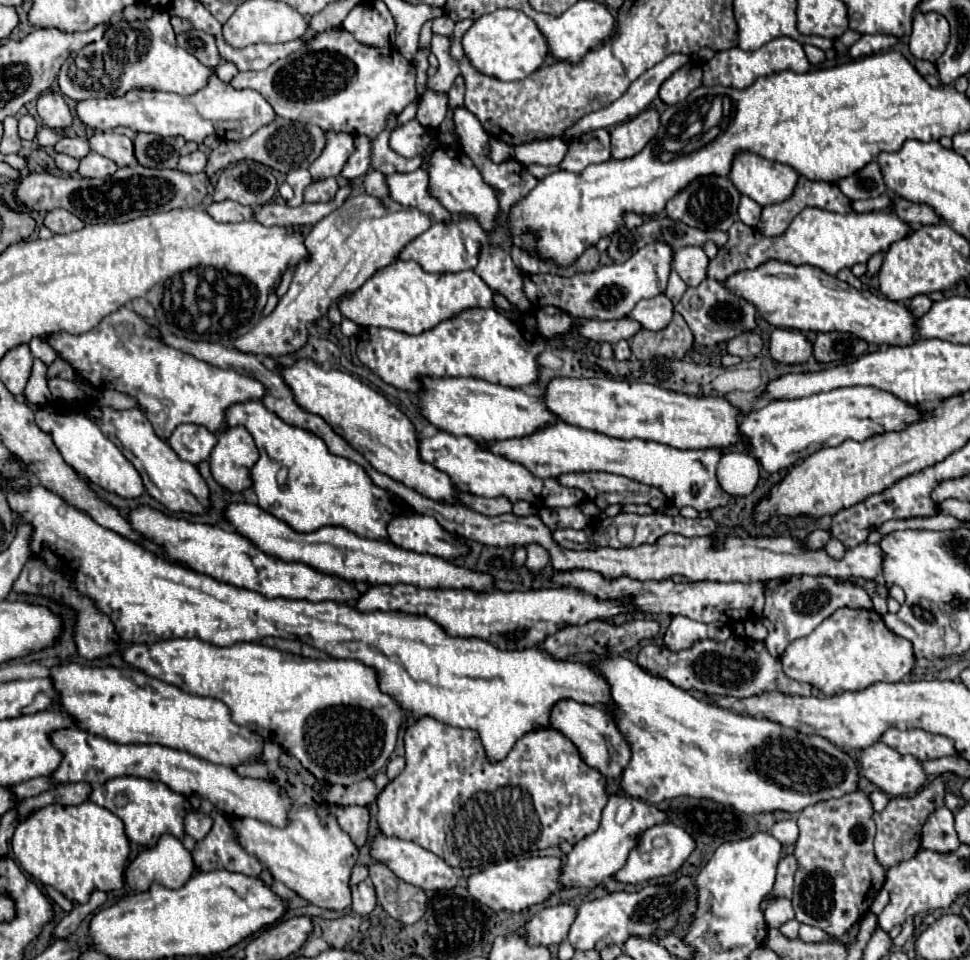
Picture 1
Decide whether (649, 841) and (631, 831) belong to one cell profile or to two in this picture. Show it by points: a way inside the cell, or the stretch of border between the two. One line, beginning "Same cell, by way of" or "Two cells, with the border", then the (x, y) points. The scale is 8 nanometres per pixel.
Two cells, with the border (613, 879), (615, 873), (618, 873), (626, 866), (630, 852), (638, 846), (640, 836), (647, 829), (652, 828), (652, 826), (668, 823)

